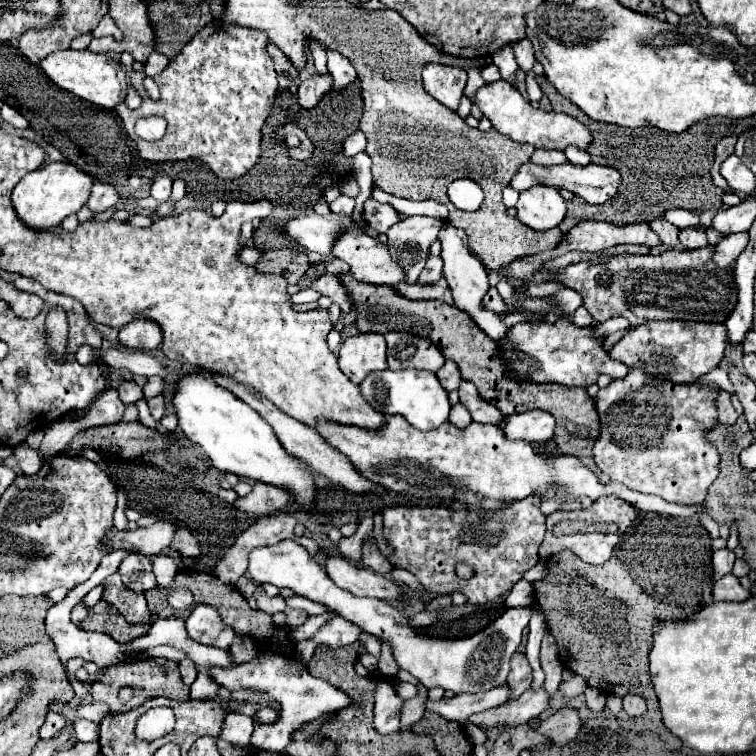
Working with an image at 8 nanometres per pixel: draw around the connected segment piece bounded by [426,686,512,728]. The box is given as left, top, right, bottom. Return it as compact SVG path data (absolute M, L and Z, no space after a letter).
M498 686L488 692L476 692L476 694L456 694L452 698L442 700L426 700L426 710L436 712L444 716L446 720L458 722L460 726L468 728L468 718L476 712L484 712L490 708L496 708L508 700L512 692L508 692L508 686Z

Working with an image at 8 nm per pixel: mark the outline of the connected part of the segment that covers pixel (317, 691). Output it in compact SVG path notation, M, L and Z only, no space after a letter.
M260 650L250 662L244 662L244 664L232 666L232 668L212 668L210 674L214 676L214 680L220 686L228 688L230 692L250 688L250 690L266 694L266 698L276 700L282 706L282 714L280 714L280 720L276 724L254 728L250 744L254 748L260 748L260 750L272 750L272 752L286 754L286 748L292 742L292 736L304 724L314 722L322 714L328 714L328 712L334 714L342 708L348 708L354 704L352 698L348 694L340 692L336 686L332 686L320 678L314 678L302 662L298 662L294 658L284 658L284 656L274 654L274 652L266 652L266 650Z

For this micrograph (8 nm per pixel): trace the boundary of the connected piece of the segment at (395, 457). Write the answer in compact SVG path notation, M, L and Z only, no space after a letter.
M392 416L386 418L384 430L366 430L366 428L354 428L354 426L342 426L334 424L328 420L320 420L318 428L320 436L344 452L354 466L370 480L382 484L384 488L392 492L408 492L416 498L438 498L438 500L448 500L452 506L462 506L466 510L484 510L484 512L498 512L502 504L510 504L514 500L524 500L526 496L538 494L546 496L548 492L552 494L562 494L570 502L580 502L582 498L598 500L604 494L612 494L612 482L610 484L600 484L594 472L590 472L576 456L560 454L538 454L528 442L522 440L508 440L504 436L504 430L494 424L478 424L472 422L468 428L456 428L452 424L442 424L440 428L434 428L430 432L416 430L404 416Z

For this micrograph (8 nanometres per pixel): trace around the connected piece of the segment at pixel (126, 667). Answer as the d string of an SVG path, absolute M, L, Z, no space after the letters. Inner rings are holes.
M148 658L144 662L138 662L138 664L118 664L114 666L114 676L112 676L112 684L104 684L104 688L92 688L90 694L94 700L102 700L110 706L112 712L128 712L140 704L144 704L146 700L154 698L154 696L168 696L168 698L174 698L174 700L188 700L188 688L184 688L182 680L180 680L180 672L178 672L178 664L172 662L172 660L166 660L164 666L156 664L156 662L162 662L162 660L154 660L154 658ZM120 686L132 686L136 690L136 696L134 700L130 700L128 704L120 704L118 702L118 690Z

